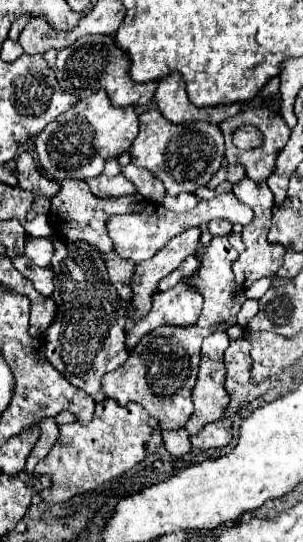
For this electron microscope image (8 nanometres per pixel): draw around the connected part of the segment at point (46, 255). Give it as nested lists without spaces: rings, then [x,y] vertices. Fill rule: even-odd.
[[[32,239],[26,243],[26,251],[24,251],[24,255],[40,267],[50,267],[52,253],[54,253],[52,239]]]

